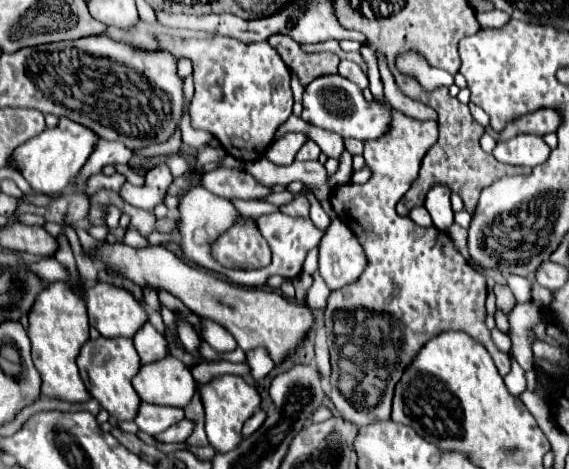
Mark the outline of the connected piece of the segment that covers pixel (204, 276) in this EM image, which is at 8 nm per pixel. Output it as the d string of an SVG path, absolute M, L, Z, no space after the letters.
M104 243L96 255L100 261L118 267L128 279L136 285L152 285L156 289L164 287L174 293L192 313L200 317L208 317L220 323L226 331L230 331L240 349L252 351L258 347L268 349L272 361L280 365L288 355L292 355L298 345L306 339L308 331L316 323L312 309L294 301L288 301L284 295L274 291L264 291L262 287L244 287L226 281L224 277L214 277L210 271L194 269L180 261L166 247L148 245L144 249L134 249L128 245L108 245Z

